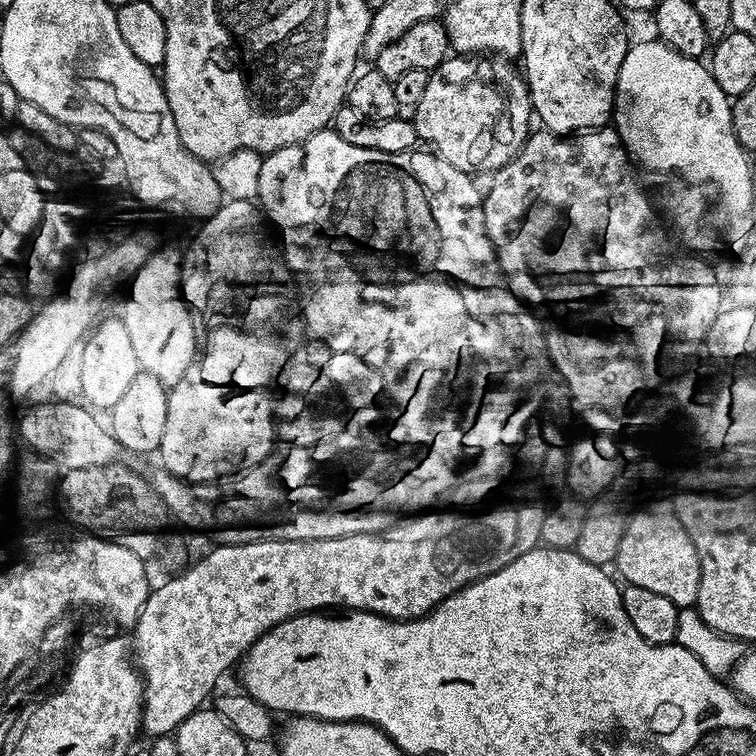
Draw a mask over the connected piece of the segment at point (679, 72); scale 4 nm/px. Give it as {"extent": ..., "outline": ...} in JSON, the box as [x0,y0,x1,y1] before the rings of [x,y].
{"extent":[614,38,752,258],"outline":[[[651,38],[652,40],[644,40],[641,44],[633,43],[628,49],[626,58],[622,62],[622,70],[618,74],[618,82],[616,83],[616,98],[614,101],[614,127],[616,133],[622,138],[624,149],[628,152],[629,157],[637,165],[640,164],[649,172],[650,175],[656,176],[656,180],[660,183],[660,204],[664,207],[663,215],[668,215],[667,223],[680,231],[679,239],[682,241],[685,249],[691,250],[693,253],[699,254],[704,258],[713,258],[719,252],[736,252],[743,253],[744,249],[749,247],[752,236],[752,168],[748,165],[749,153],[740,145],[738,138],[734,134],[734,122],[732,121],[732,100],[724,91],[722,86],[718,86],[718,82],[714,82],[711,71],[707,67],[700,65],[701,61],[694,56],[686,54],[678,54],[678,50],[674,50],[670,45],[665,44],[659,38]]]}

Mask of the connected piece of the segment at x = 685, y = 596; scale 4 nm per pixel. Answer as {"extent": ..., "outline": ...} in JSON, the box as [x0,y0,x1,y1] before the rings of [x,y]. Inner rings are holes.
{"extent":[614,500,700,609],"outline":[[[660,500],[657,504],[638,508],[629,515],[626,534],[622,534],[622,542],[618,546],[614,568],[620,571],[619,579],[624,584],[643,586],[645,590],[654,590],[654,594],[663,594],[679,609],[693,607],[700,581],[698,550],[694,550],[694,542],[690,542],[686,526],[682,526],[676,517],[675,503],[668,501],[667,504]]]}

